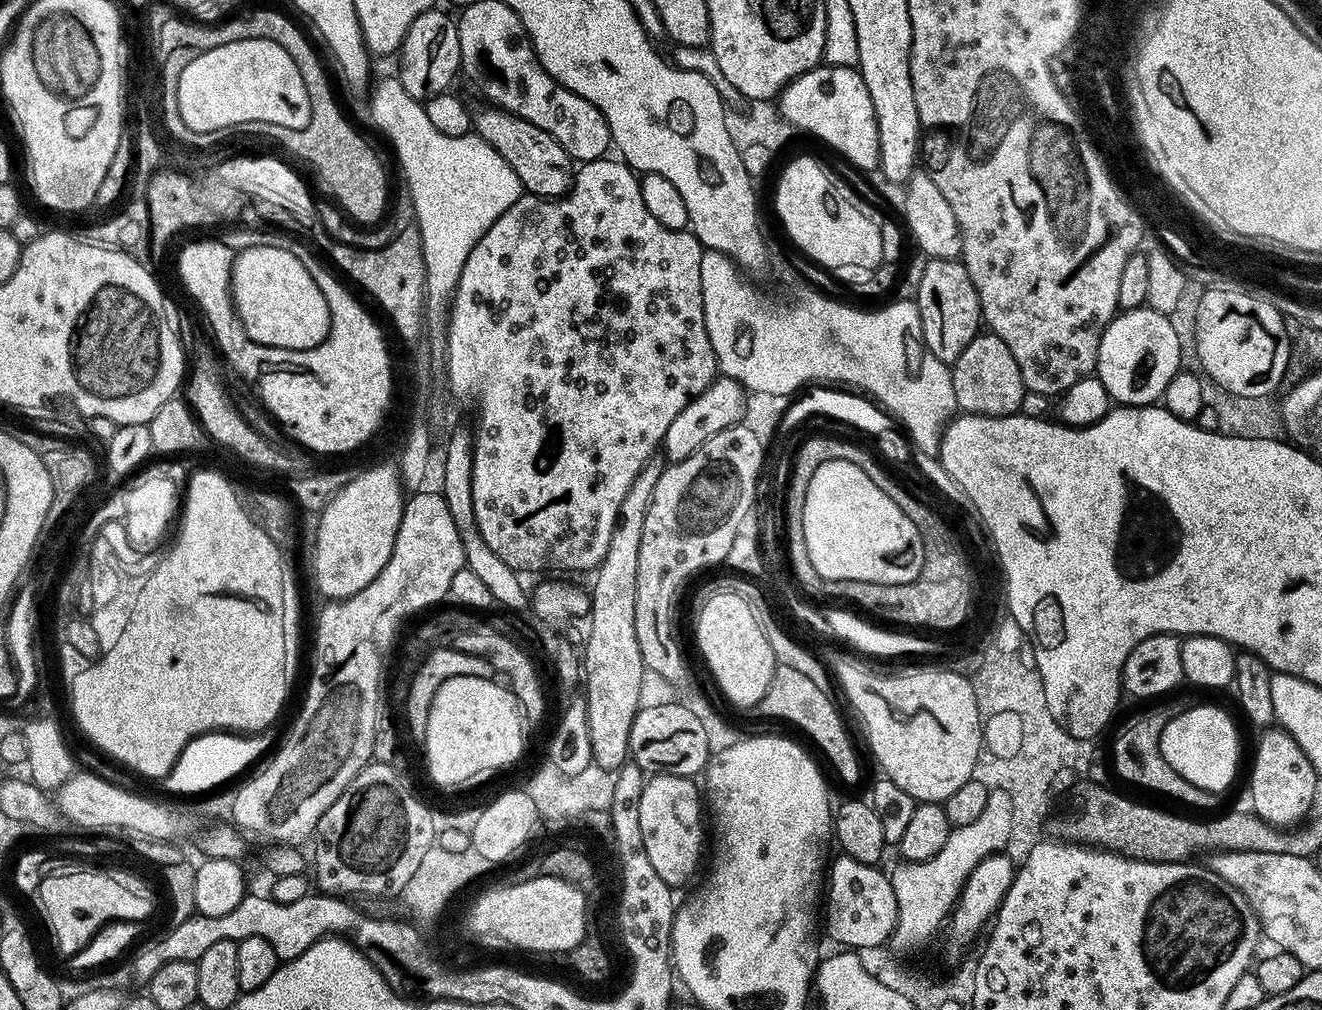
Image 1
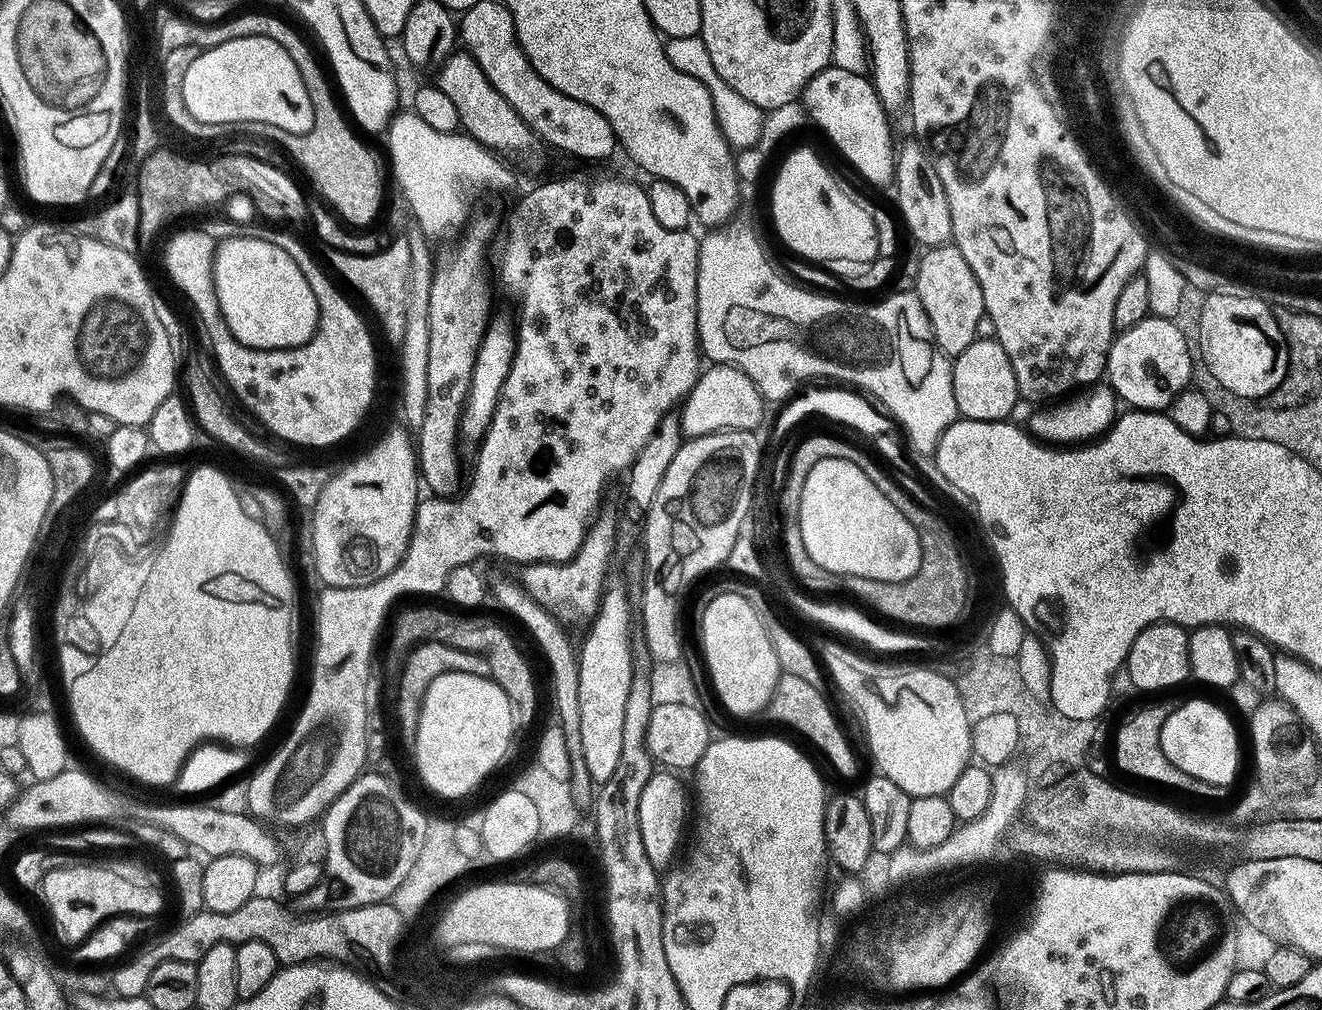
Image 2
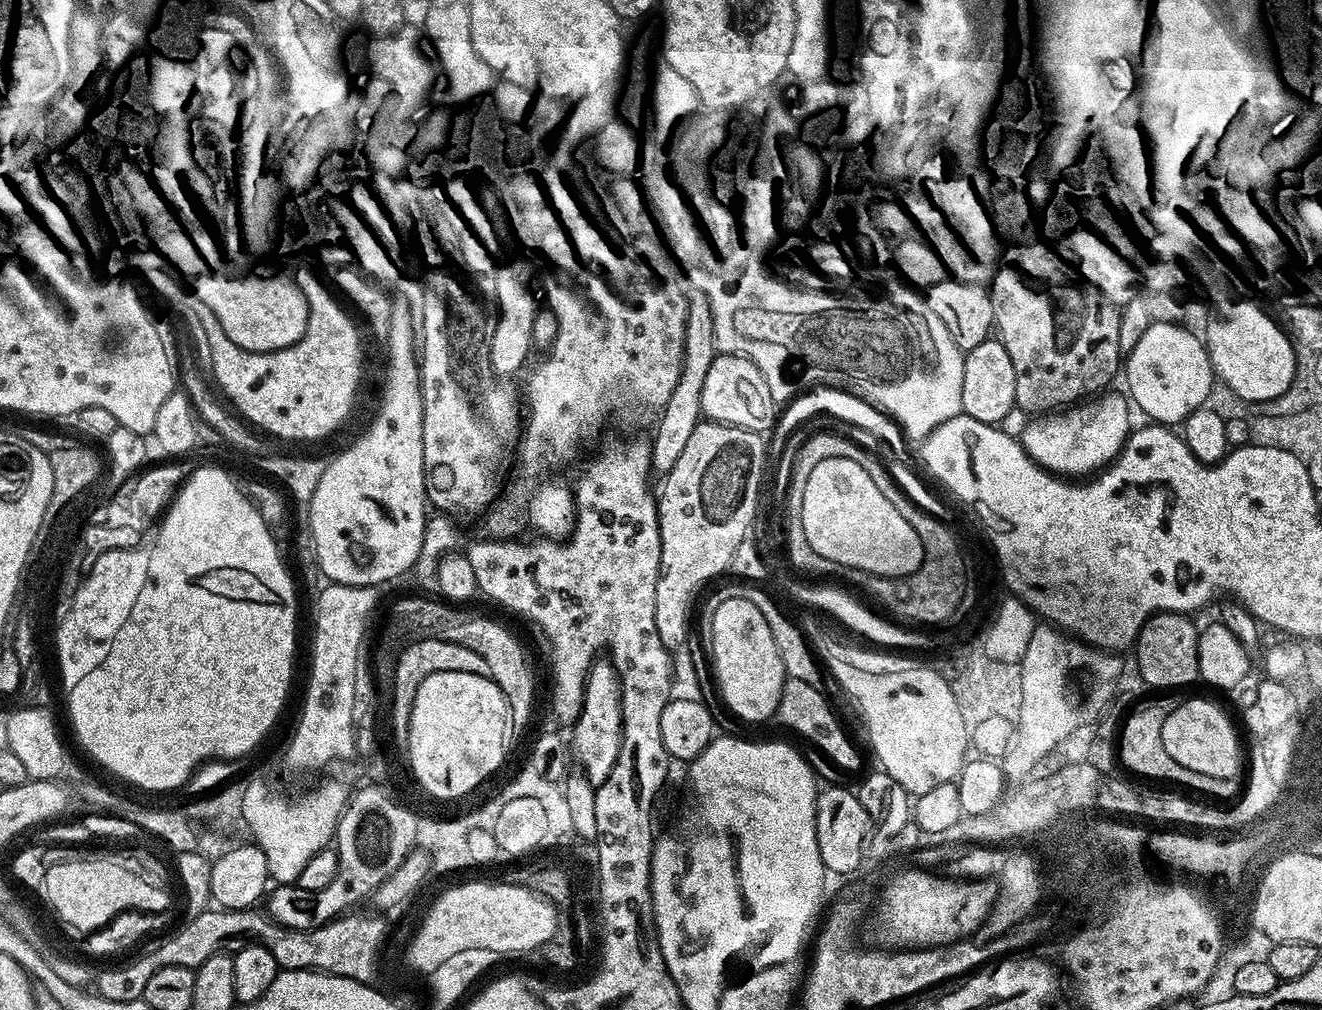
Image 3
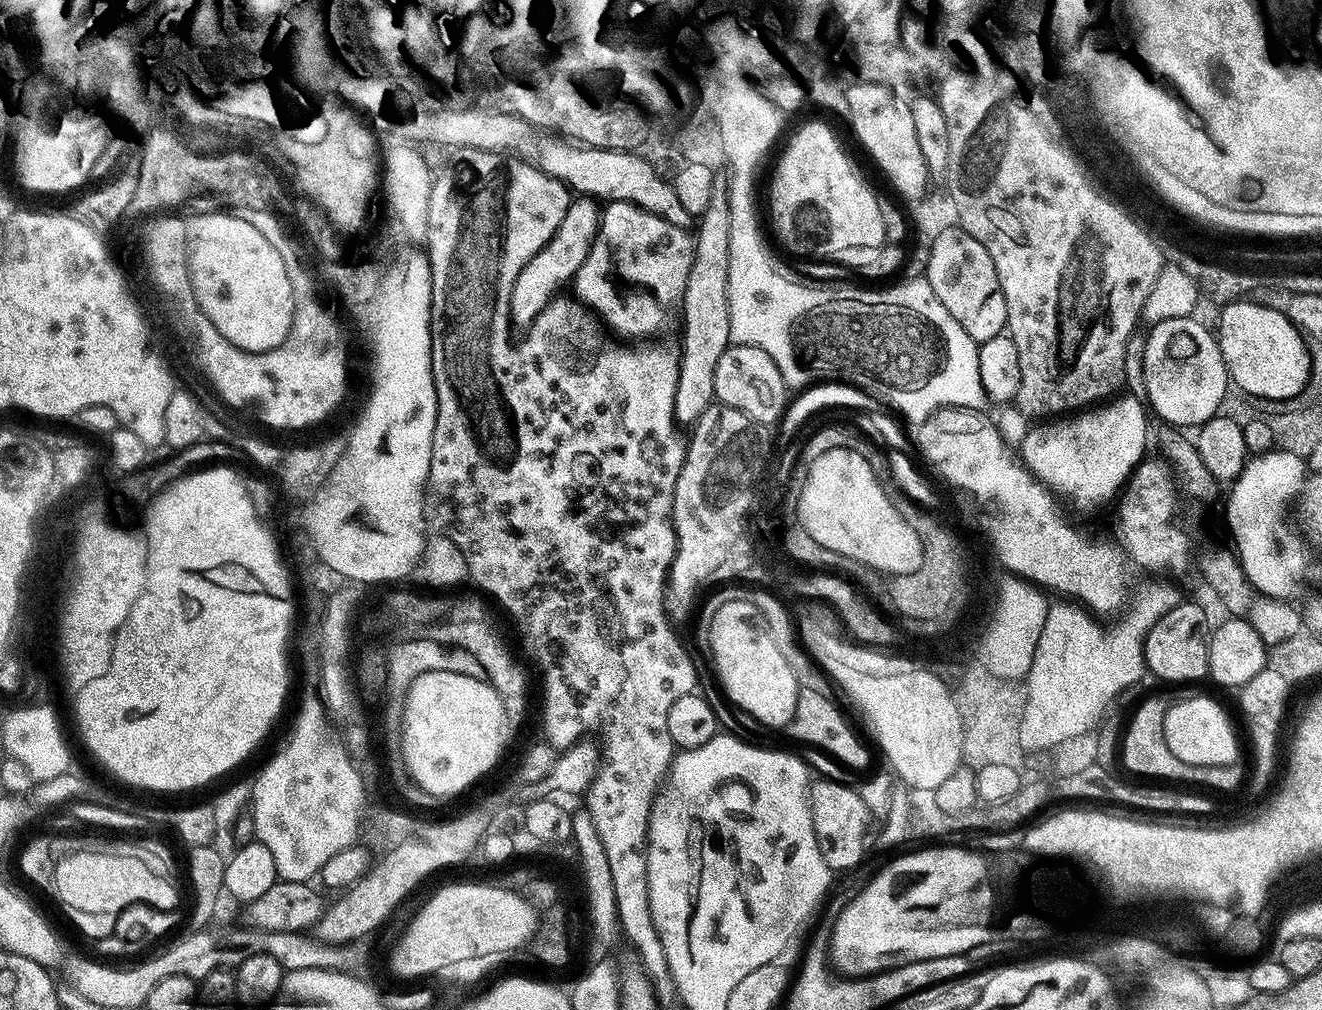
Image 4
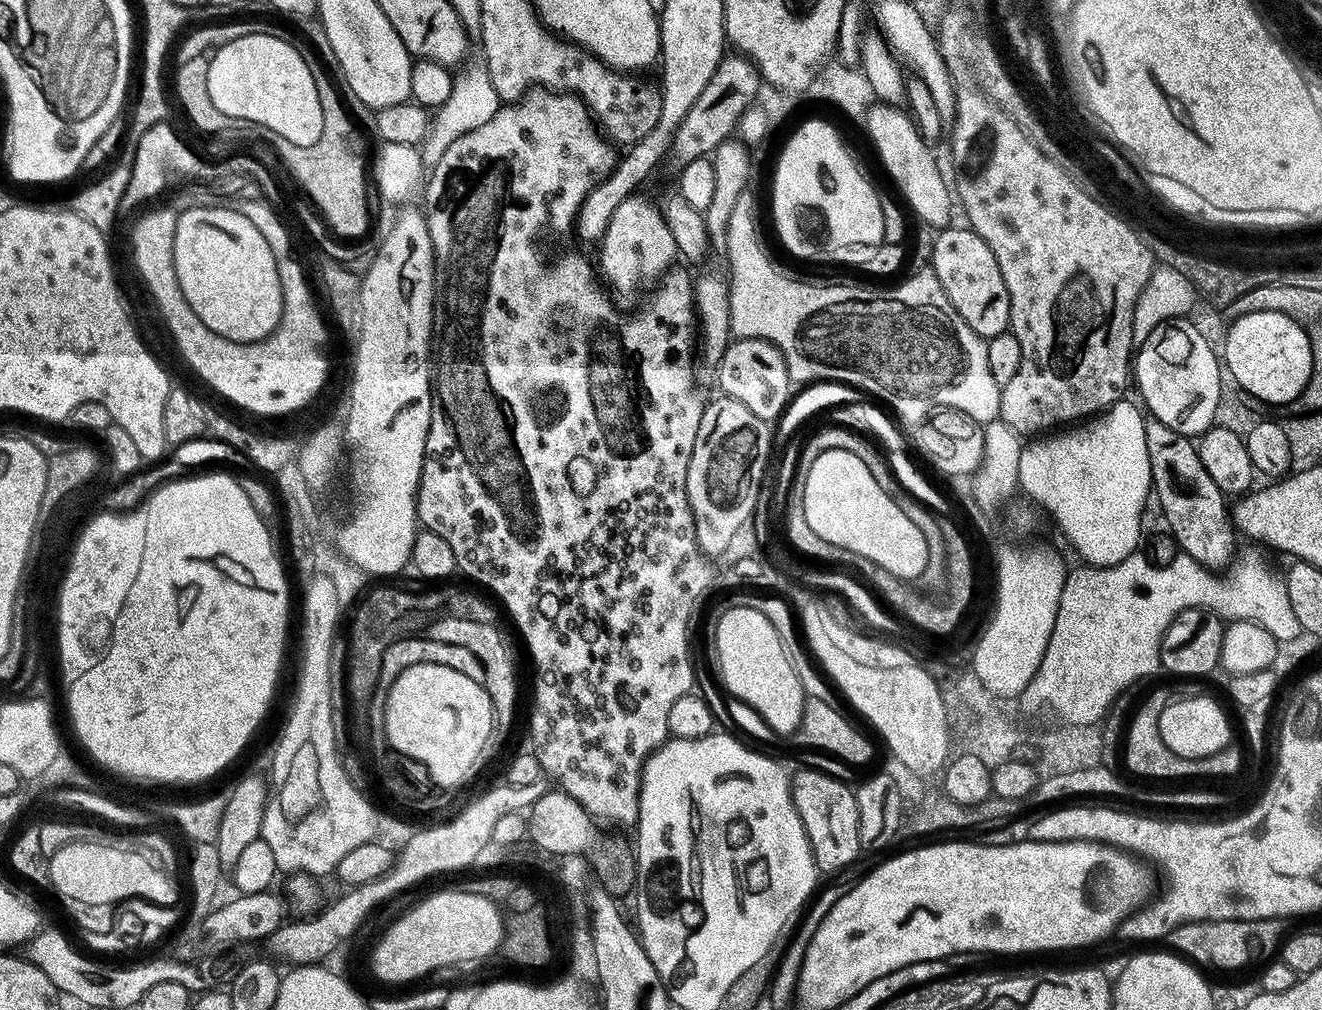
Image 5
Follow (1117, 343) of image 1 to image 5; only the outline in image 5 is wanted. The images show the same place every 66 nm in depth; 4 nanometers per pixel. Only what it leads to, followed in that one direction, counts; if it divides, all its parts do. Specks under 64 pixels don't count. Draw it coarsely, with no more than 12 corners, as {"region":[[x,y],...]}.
{"region":[[1190,319],[1134,356],[1148,411],[1180,435],[1214,424],[1221,367]]}

